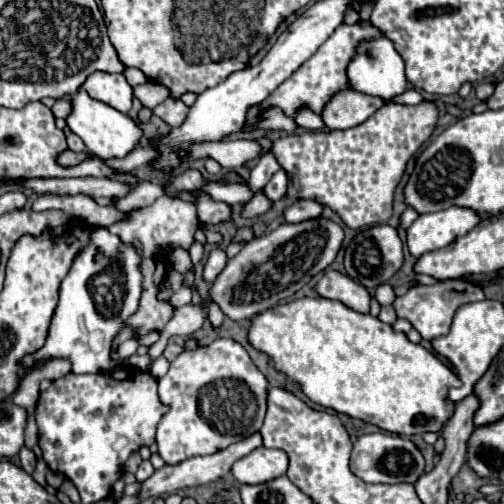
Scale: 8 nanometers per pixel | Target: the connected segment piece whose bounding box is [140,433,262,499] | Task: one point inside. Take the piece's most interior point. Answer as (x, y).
(197, 470)

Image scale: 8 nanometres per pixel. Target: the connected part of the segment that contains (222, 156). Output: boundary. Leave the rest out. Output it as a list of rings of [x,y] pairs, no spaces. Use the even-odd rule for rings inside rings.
[[[234,139],[234,141],[218,141],[212,145],[196,145],[188,161],[200,159],[200,157],[212,157],[224,169],[240,169],[248,159],[254,159],[258,153],[260,153],[260,145],[256,141]]]

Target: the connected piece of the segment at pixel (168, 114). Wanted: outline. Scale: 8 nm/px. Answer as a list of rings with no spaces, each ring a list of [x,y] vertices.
[[[167,98],[153,109],[153,112],[171,127],[180,126],[186,119],[189,107],[181,100]]]

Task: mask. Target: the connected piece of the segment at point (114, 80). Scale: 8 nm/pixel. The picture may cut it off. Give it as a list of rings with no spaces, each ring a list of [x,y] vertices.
[[[92,73],[92,77],[88,77],[80,89],[88,91],[92,99],[118,109],[120,113],[128,113],[132,107],[132,87],[120,73]]]

